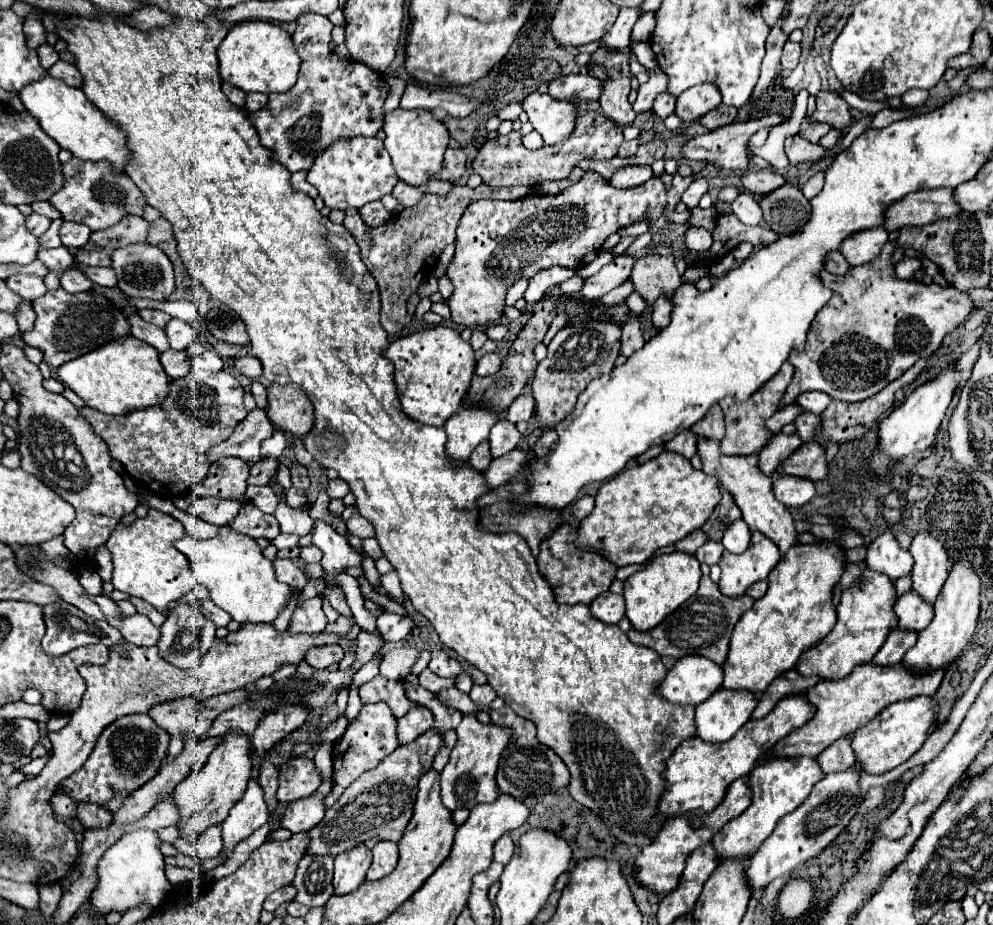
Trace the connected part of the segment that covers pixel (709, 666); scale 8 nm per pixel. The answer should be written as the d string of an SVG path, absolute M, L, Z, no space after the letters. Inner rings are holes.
M704 656L680 658L660 684L660 694L678 704L698 704L720 690L724 670Z

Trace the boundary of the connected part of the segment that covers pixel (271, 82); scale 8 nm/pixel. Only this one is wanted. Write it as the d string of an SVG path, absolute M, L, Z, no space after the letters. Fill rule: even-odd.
M248 20L234 24L226 38L220 42L216 50L220 62L220 76L232 86L244 92L288 92L296 84L296 76L300 70L300 56L292 42L292 36L282 30L278 24Z

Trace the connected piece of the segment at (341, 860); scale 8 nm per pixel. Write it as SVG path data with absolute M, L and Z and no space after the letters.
M364 844L338 854L334 858L334 890L336 890L336 894L348 894L348 892L356 890L364 882L370 862L372 862L372 852Z

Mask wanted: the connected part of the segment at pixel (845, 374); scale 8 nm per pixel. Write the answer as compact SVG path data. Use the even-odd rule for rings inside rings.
M888 242L882 248L882 254L876 256L872 262L850 268L848 274L842 276L828 274L826 270L820 272L822 284L832 290L832 298L826 302L826 306L818 310L808 332L804 350L794 350L788 358L796 372L780 402L780 408L796 402L796 396L808 390L826 392L830 398L844 402L860 402L878 394L890 382L900 378L908 368L912 368L920 358L928 358L932 352L936 352L942 344L942 338L950 334L958 324L962 324L966 316L976 308L966 292L960 292L952 286L944 288L934 283L926 285L894 278L894 266L890 264L894 248L896 244Z

